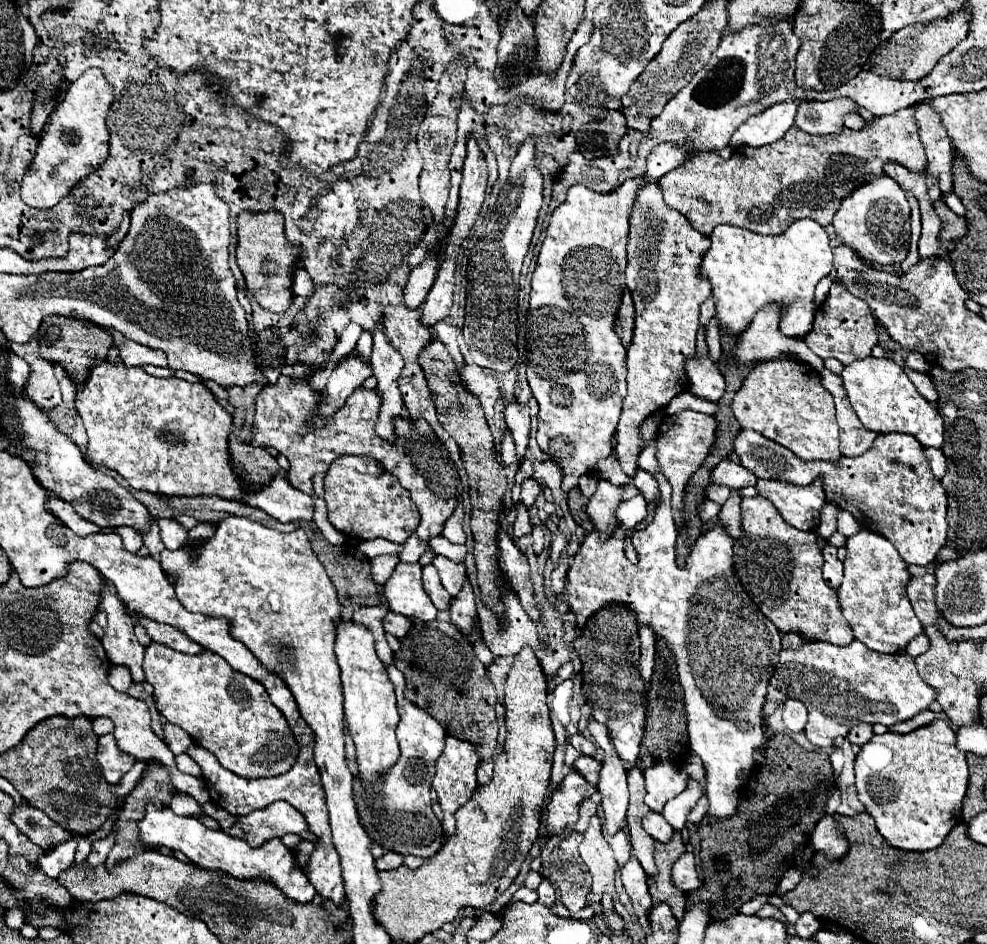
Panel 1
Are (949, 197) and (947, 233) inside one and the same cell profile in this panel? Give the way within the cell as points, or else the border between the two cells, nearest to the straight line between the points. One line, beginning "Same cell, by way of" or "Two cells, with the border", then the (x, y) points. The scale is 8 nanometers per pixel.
Two cells, with the border (943, 197), (945, 204), (947, 204), (947, 206), (955, 214), (957, 214), (957, 216), (962, 216), (964, 219), (966, 219)

